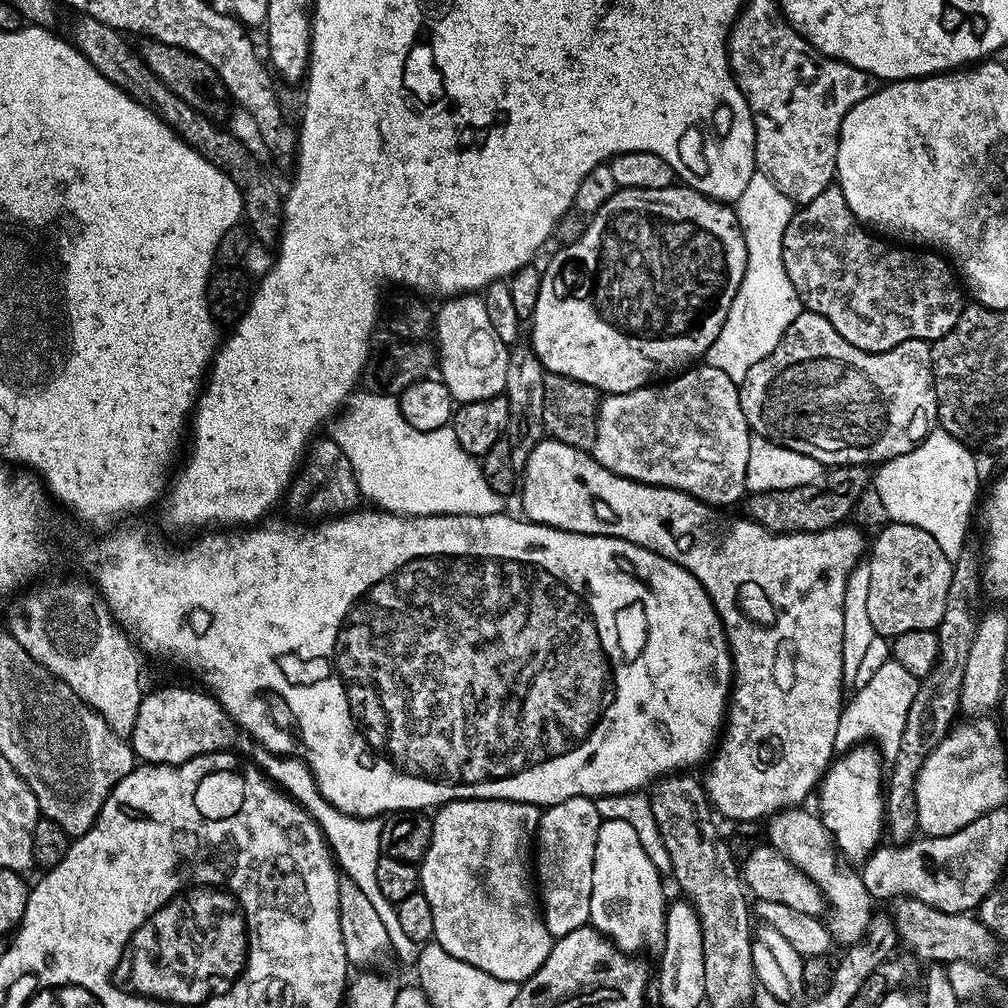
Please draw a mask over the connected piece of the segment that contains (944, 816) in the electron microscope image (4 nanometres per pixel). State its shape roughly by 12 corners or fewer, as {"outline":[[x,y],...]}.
{"outline":[[928,768],[915,823],[949,836],[997,811],[1000,776]]}

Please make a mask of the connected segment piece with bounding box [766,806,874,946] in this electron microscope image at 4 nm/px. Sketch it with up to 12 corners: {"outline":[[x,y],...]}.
{"outline":[[804,806],[767,817],[767,843],[832,903],[837,945],[861,943],[874,901],[835,835]]}

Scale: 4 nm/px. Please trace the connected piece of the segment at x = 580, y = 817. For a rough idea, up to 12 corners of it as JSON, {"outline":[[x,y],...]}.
{"outline":[[597,801],[541,811],[534,880],[554,938],[590,921]]}

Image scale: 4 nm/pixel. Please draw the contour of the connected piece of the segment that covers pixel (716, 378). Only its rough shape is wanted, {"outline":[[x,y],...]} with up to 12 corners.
{"outline":[[706,362],[600,402],[590,455],[741,503],[753,433]]}

